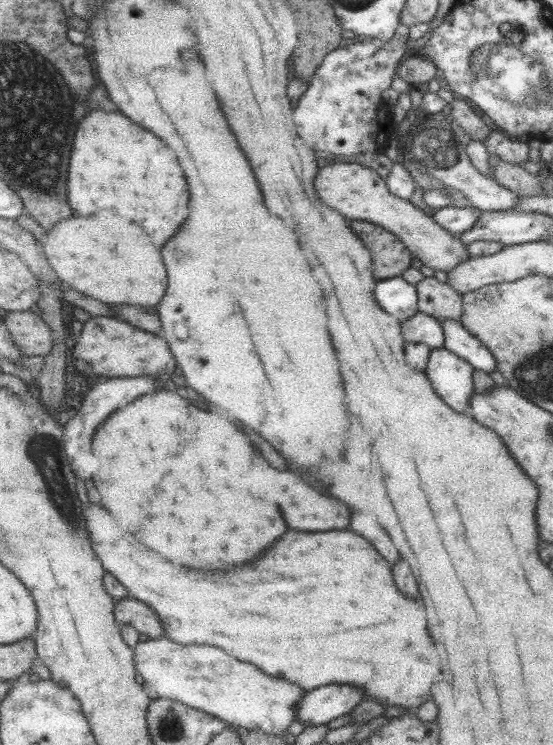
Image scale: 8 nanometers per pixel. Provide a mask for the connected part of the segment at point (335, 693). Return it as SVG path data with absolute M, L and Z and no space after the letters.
M345 684L323 685L306 691L306 693L303 693L303 696L304 697L301 697L300 702L297 703L294 720L299 720L304 726L326 724L330 720L346 715L361 699L364 698L364 694L362 694L360 688Z

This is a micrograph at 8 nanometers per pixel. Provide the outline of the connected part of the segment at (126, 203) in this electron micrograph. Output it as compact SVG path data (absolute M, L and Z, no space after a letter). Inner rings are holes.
M89 110L78 122L70 151L66 193L69 206L77 214L87 216L101 208L113 208L115 214L129 216L147 232L155 248L169 240L189 214L187 182L173 150L151 132L133 124L119 110ZM161 154L171 154L173 166L167 166L165 158L161 166Z

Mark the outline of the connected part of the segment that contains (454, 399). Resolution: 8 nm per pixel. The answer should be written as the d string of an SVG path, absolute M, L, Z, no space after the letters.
M445 347L431 349L424 370L436 395L451 409L467 412L468 398L475 392L472 366Z

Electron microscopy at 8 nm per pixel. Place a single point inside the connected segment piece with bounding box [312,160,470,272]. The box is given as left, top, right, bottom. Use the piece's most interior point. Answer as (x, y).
(357, 192)

